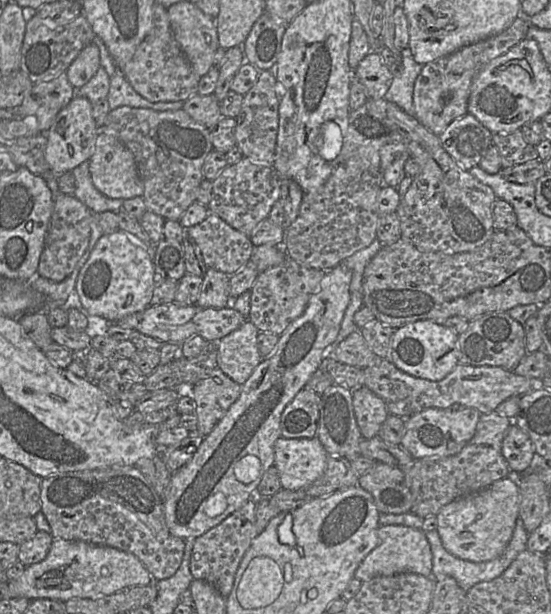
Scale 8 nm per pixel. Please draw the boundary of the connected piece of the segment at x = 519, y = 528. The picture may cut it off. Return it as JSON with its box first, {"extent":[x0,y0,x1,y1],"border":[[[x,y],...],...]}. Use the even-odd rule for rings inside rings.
{"extent":[425,517,530,591],"border":[[[520,517],[517,518],[514,533],[504,552],[497,558],[483,562],[471,562],[458,558],[449,553],[443,546],[438,531],[431,530],[425,532],[426,538],[430,544],[433,555],[432,578],[442,579],[444,577],[452,577],[456,580],[459,587],[464,591],[468,591],[479,582],[491,581],[501,576],[515,560],[518,554],[527,549],[527,541],[530,533],[525,529],[524,523]]]}

